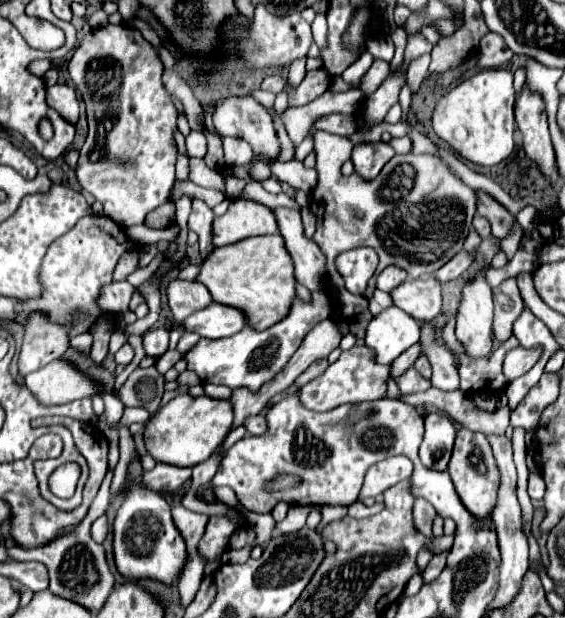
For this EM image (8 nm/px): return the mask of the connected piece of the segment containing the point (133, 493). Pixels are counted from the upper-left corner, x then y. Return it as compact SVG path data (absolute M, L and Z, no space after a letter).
M131 484L129 488L125 488L123 494L123 504L115 518L113 538L117 570L131 580L149 576L163 584L173 584L185 566L187 548L183 536L173 524L167 500L159 492L141 484Z

